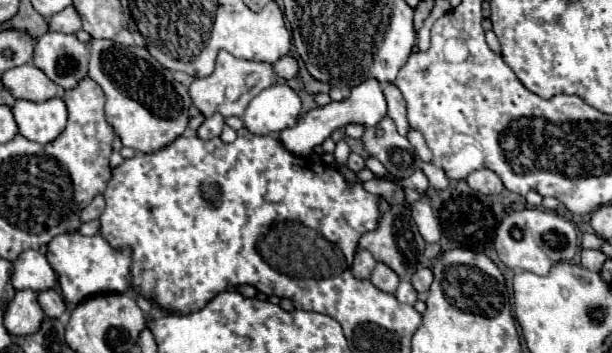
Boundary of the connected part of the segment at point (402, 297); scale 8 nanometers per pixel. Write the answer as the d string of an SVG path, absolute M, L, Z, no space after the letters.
M401 281L397 291L395 291L395 297L401 301L401 303L407 303L407 305L413 305L417 301L417 291L413 289L413 285L409 281Z

